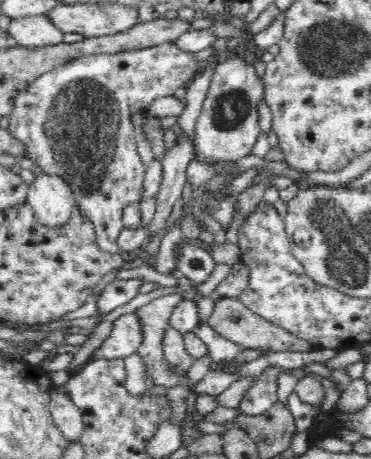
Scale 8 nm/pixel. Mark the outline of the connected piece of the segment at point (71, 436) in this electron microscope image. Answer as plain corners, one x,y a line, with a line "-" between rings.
54,389
50,397
49,408
53,422
61,429
65,439
71,443
79,441
84,422
81,411
73,403
71,396
62,390

